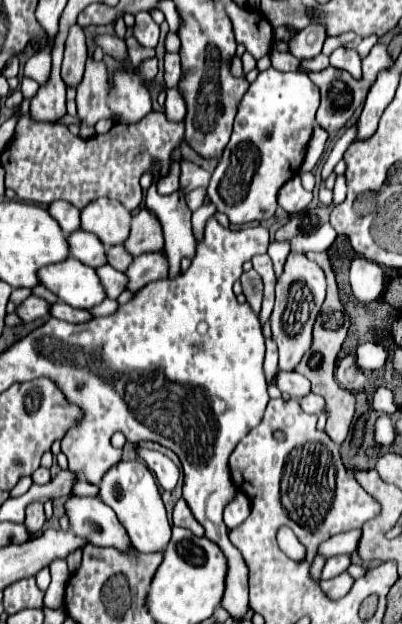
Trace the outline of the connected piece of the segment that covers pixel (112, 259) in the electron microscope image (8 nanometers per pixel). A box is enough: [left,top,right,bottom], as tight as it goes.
[107,245,133,271]

